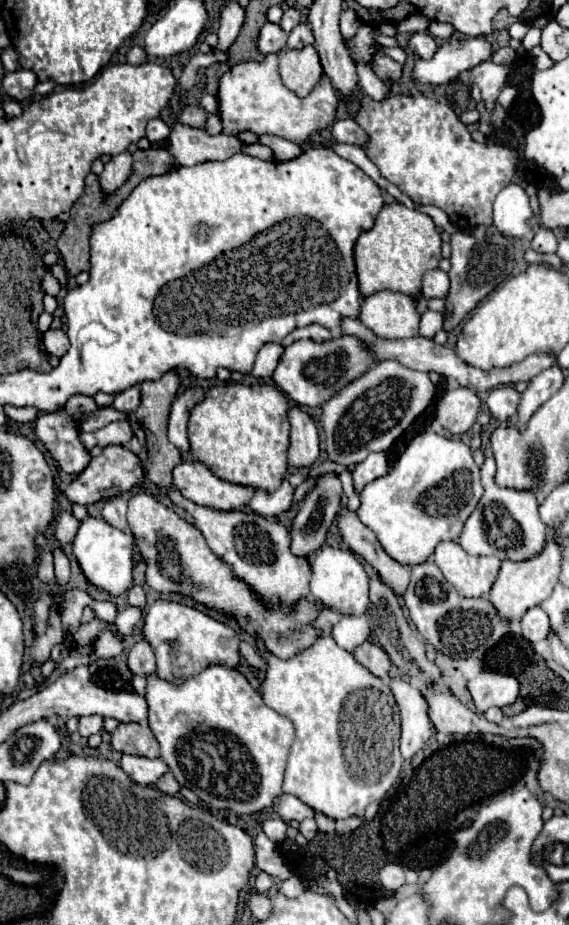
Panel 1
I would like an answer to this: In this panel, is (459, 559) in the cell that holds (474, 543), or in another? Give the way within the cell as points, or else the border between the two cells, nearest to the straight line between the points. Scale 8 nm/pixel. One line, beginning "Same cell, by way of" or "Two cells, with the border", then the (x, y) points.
Two cells, with the border (456, 541), (469, 554), (475, 556), (496, 556), (501, 561)

